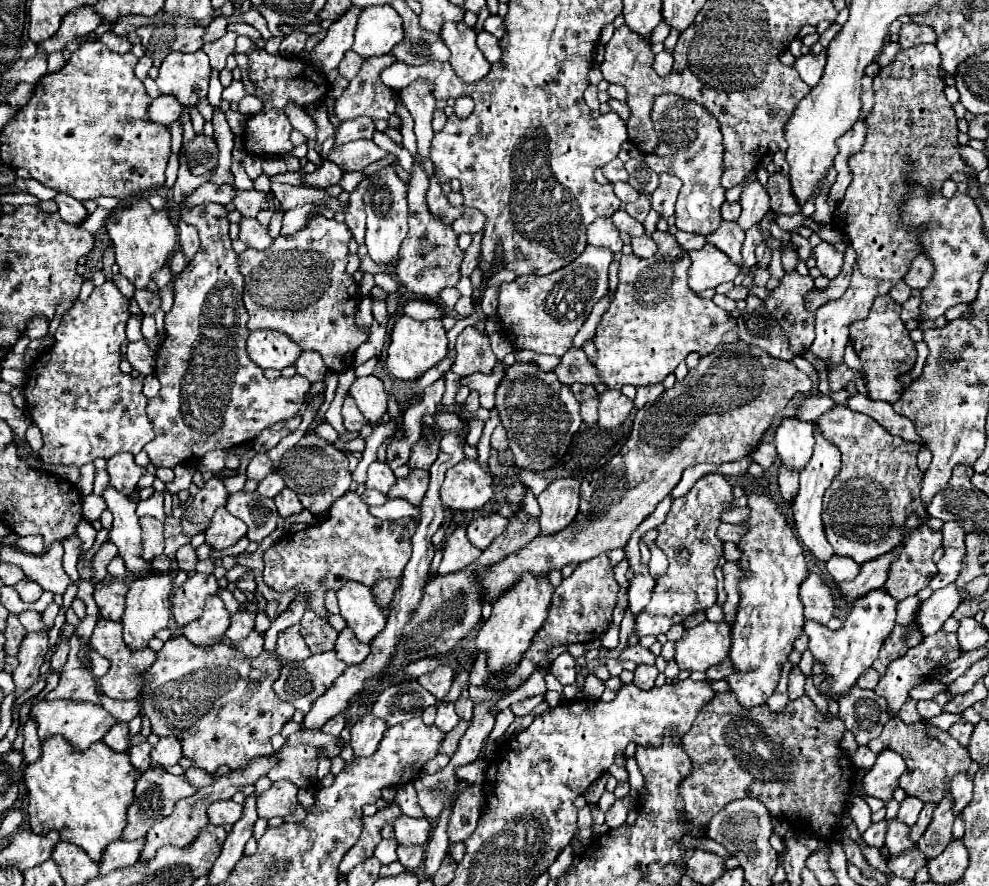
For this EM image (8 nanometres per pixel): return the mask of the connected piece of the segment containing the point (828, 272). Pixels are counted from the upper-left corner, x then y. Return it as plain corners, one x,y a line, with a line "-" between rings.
818,243
812,249
812,257
816,259
816,269
820,269
820,273
828,279
834,279
840,273
842,267
842,253
838,253
830,243

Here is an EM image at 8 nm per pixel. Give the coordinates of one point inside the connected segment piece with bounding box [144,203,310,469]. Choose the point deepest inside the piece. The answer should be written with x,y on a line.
210,386

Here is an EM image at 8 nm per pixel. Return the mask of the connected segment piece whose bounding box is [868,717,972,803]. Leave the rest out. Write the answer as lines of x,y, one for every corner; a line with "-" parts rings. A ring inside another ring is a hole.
892,717
884,725
880,737
872,739
868,743
868,747
876,755
884,749
892,749
898,755
902,755
906,759
906,771
902,773
898,783
906,791
908,797
922,799
924,803
940,803
942,801
942,789
946,785
944,781
952,779
958,773
966,773
970,763
972,763
966,747
962,747
948,731
934,727
930,721
918,721
918,723
906,725
906,723
902,723
902,719

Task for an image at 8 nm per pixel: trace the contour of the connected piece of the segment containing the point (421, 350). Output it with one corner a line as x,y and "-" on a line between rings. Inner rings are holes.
400,315
396,319
396,325
390,335
390,347
386,351
386,367
398,379
416,381
430,367
440,363
446,357
446,353
448,353
448,339
446,339
446,331
444,331
440,319
416,321
408,315

